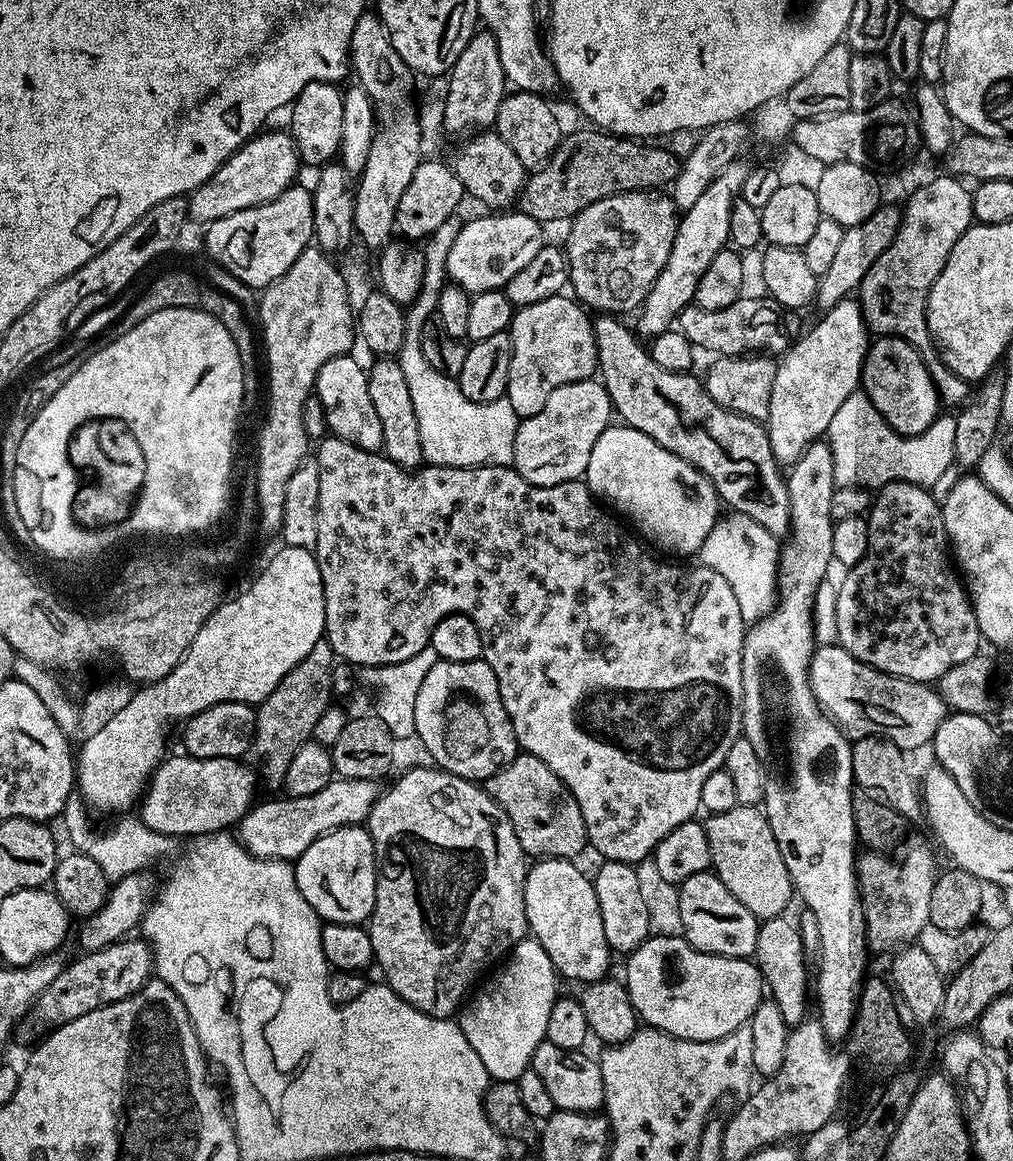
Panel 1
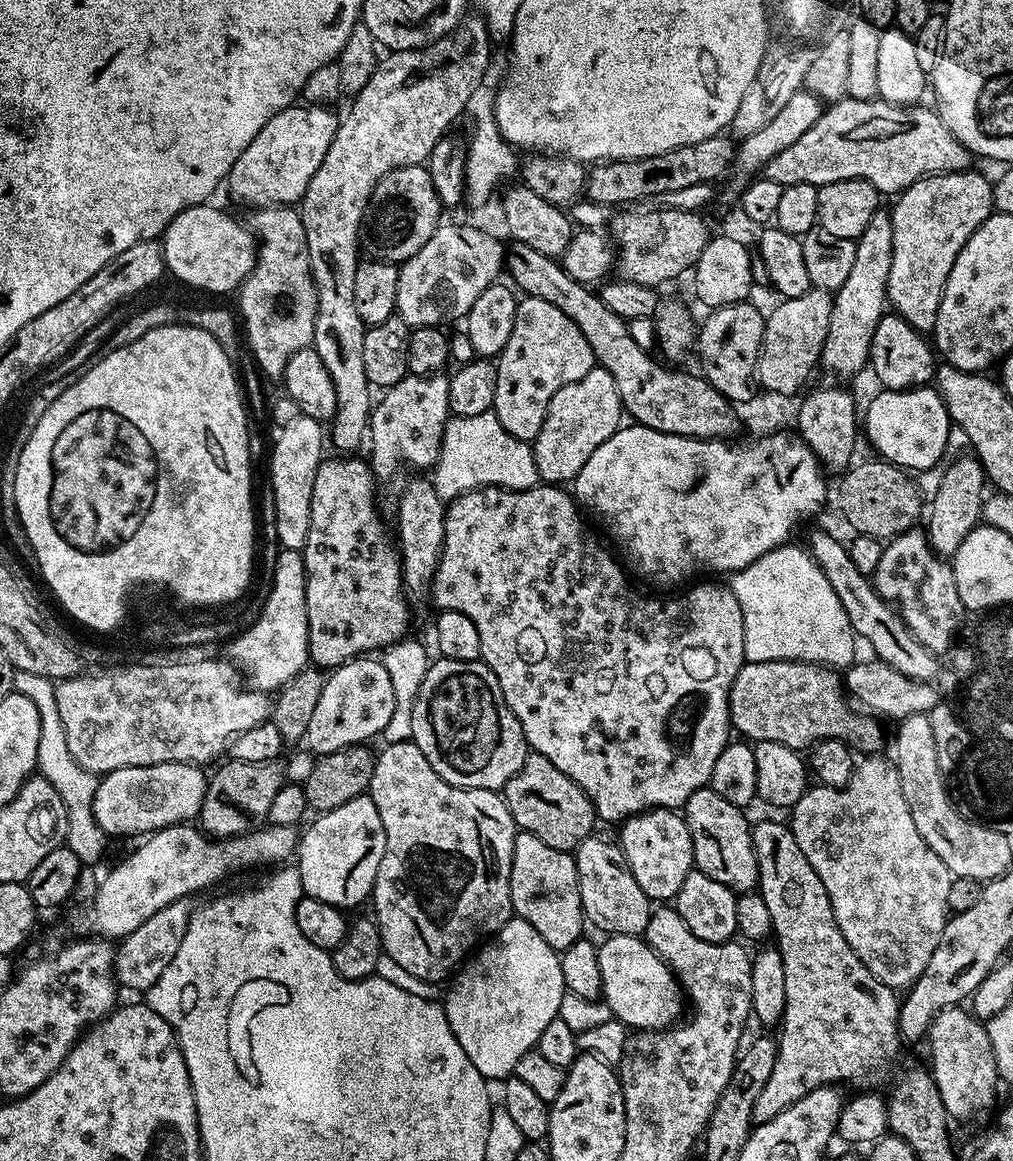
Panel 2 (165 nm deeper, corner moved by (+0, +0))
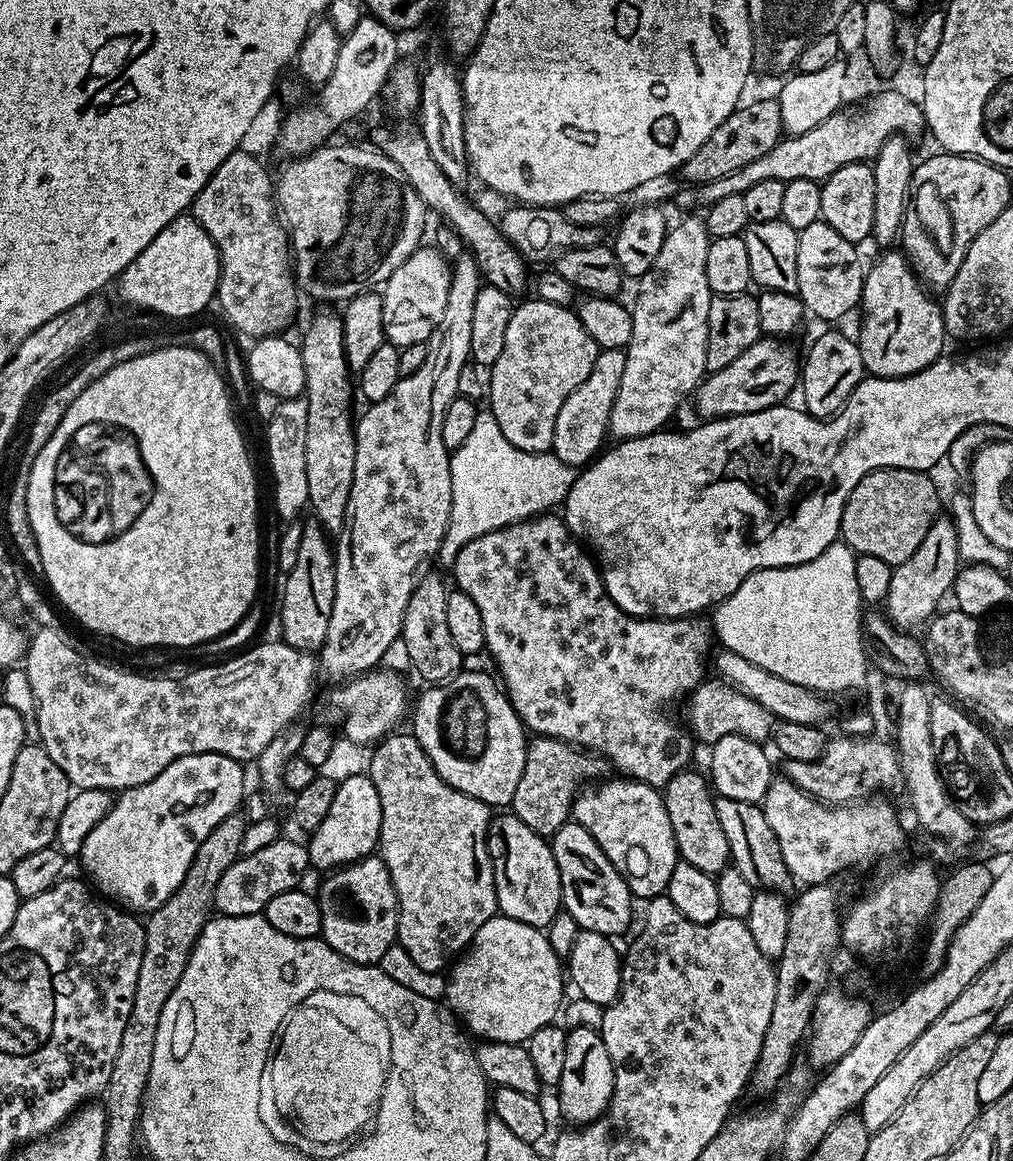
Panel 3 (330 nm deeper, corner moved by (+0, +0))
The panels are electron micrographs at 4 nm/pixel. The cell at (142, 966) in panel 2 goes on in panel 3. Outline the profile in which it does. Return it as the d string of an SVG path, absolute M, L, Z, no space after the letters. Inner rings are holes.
M278 839L255 854L241 856L222 874L216 890L215 911L222 916L259 916L270 898L300 888L307 872L310 872L307 847L296 840Z

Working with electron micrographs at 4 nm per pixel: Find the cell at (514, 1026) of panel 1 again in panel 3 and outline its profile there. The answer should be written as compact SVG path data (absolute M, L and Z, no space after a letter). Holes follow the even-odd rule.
M503 914L491 916L480 927L478 934L474 934L470 947L451 965L447 976L447 1007L455 1013L459 1023L473 1037L480 1036L476 1038L481 1041L524 1044L532 1037L534 1030L542 1030L542 1026L557 1019L566 1000L566 976L562 971L562 960L554 954L547 935L541 929Z

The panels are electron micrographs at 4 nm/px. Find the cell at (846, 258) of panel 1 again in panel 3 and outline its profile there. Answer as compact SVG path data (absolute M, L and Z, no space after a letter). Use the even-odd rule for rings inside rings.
M761 338L750 346L750 350L742 350L730 366L722 366L722 370L705 375L694 393L694 401L704 418L750 414L785 403L789 399L787 396L797 391L801 376L801 361L798 356L796 360L796 352L788 342L780 338Z

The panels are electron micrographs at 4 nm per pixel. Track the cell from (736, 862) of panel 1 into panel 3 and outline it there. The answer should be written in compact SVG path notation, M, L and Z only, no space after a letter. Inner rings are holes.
M685 770L676 772L674 778L664 785L662 795L666 814L670 814L670 826L674 826L676 851L680 860L690 862L690 866L698 866L698 870L718 874L729 867L732 855L730 842L726 842L726 830L722 830L722 822L718 822L716 813L716 796L709 781L700 772Z

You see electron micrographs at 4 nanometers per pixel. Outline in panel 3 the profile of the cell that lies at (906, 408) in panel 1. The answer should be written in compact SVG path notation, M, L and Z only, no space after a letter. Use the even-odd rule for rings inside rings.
M888 250L885 256L876 260L876 265L867 269L864 277L864 293L860 296L859 311L864 311L864 317L860 320L860 336L858 343L865 373L872 376L887 376L899 378L913 376L926 366L930 366L935 360L941 359L946 341L944 330L944 313L941 305L931 300L929 289L925 287L919 276L912 270L907 256L900 250Z

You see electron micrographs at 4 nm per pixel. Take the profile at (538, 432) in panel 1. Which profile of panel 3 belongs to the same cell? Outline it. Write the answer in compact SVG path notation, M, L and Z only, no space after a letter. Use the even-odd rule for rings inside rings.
M606 348L600 351L598 358L594 362L594 370L586 374L586 382L562 402L562 410L558 410L558 422L554 422L554 442L550 451L562 458L562 462L573 466L584 466L589 463L601 451L600 443L608 436L608 419L610 410L614 406L614 398L618 398L618 386L622 386L622 370L626 370L626 358L624 352L619 348Z

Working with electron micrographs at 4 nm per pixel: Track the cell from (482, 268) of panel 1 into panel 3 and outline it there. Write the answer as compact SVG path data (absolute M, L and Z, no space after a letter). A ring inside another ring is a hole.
M423 245L385 281L383 298L383 330L385 339L398 348L427 343L446 308L449 293L451 265L433 245Z

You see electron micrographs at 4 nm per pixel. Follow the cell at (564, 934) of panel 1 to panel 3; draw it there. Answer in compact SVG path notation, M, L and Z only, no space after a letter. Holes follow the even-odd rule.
M505 814L488 821L488 853L494 870L496 906L503 915L518 922L544 930L562 910L562 882L558 874L558 862L554 862L552 845L539 836L526 822Z

